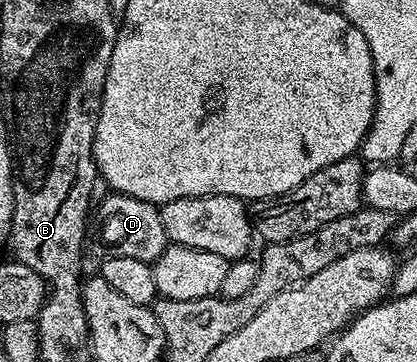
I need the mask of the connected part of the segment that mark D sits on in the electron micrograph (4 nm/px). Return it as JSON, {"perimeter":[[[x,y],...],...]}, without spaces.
{"perimeter":[[[107,194],[102,204],[95,206],[88,223],[88,235],[95,239],[106,255],[136,257],[136,261],[154,264],[168,246],[159,208],[148,201],[140,201],[131,195]]]}

